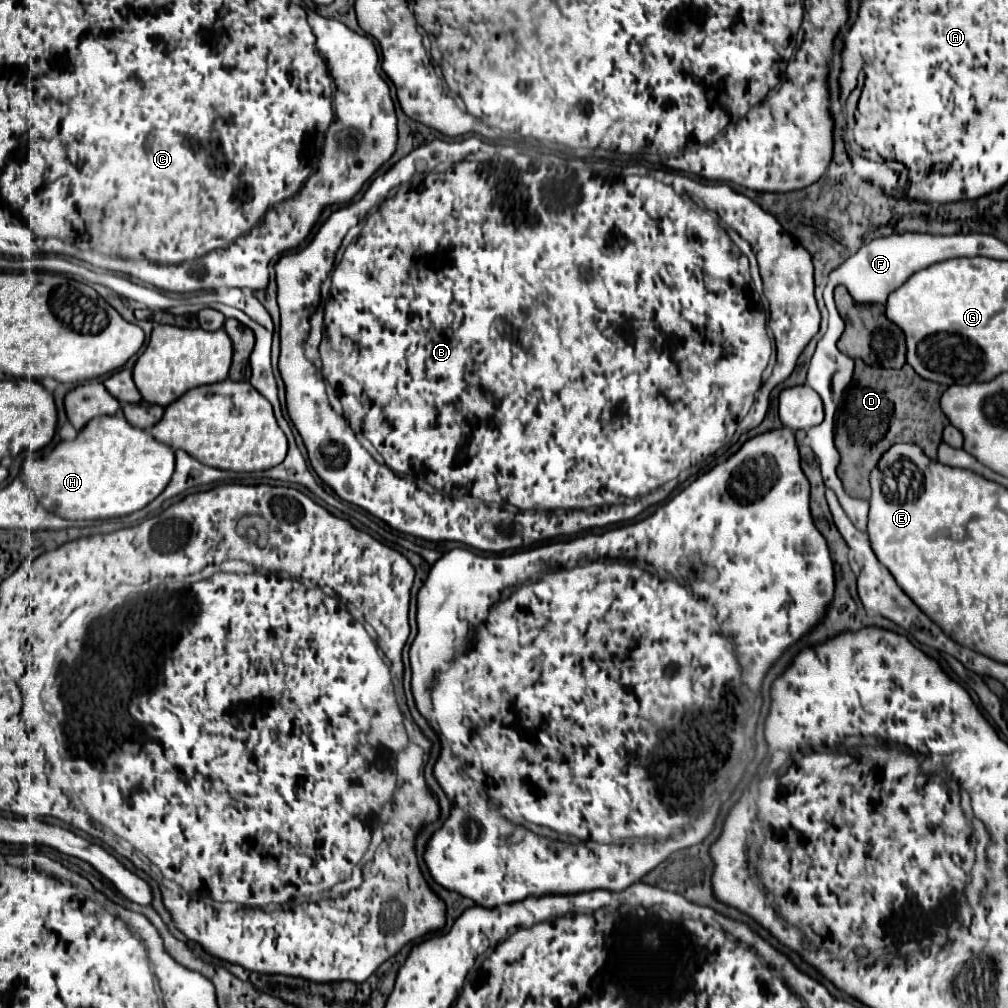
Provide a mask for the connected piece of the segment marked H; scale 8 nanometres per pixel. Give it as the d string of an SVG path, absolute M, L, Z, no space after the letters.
M121 412L113 416L97 416L77 434L75 440L59 442L47 456L37 458L27 472L29 488L35 492L39 504L57 516L69 520L107 520L127 516L145 508L169 484L175 470L175 454L169 446L157 442L149 432L131 428Z

